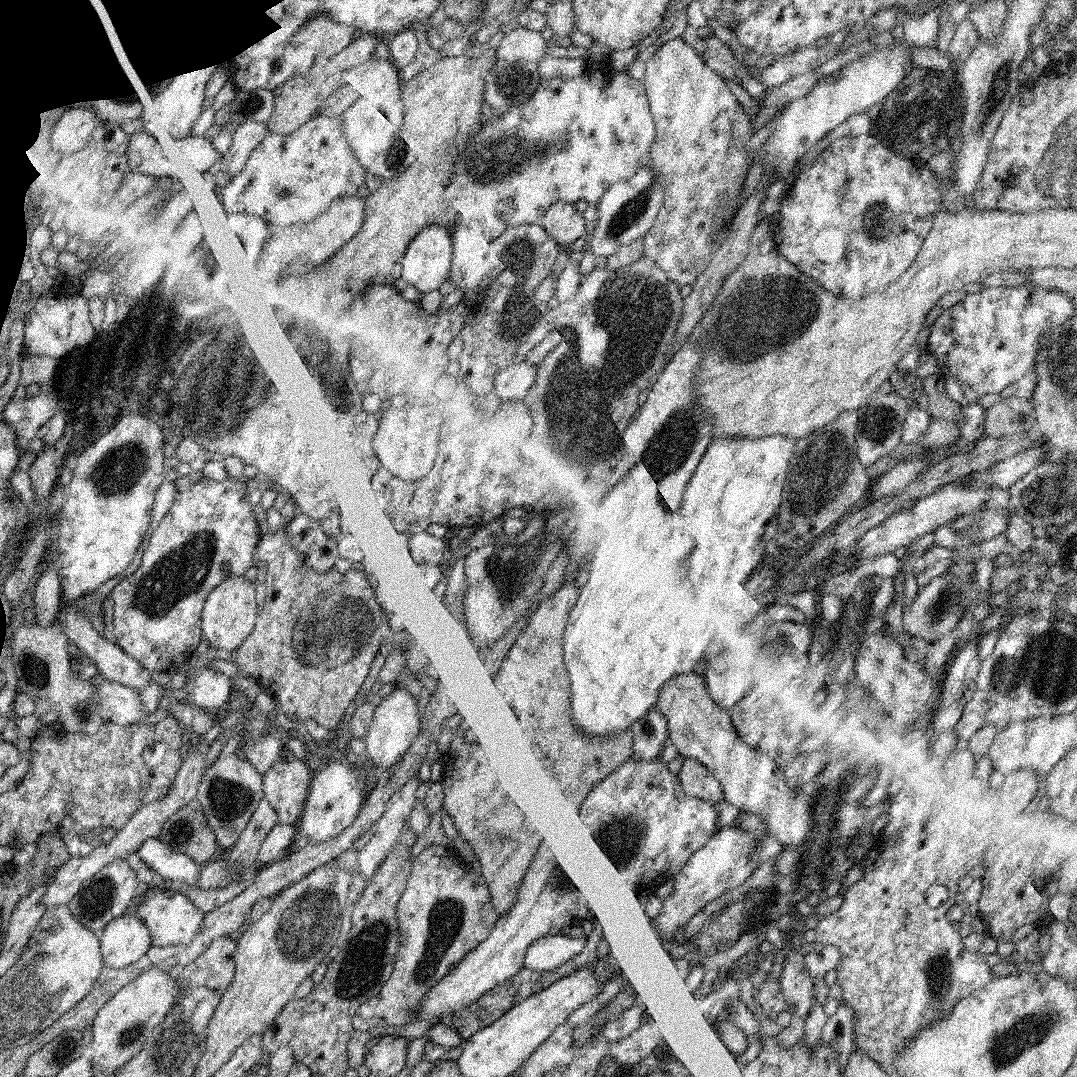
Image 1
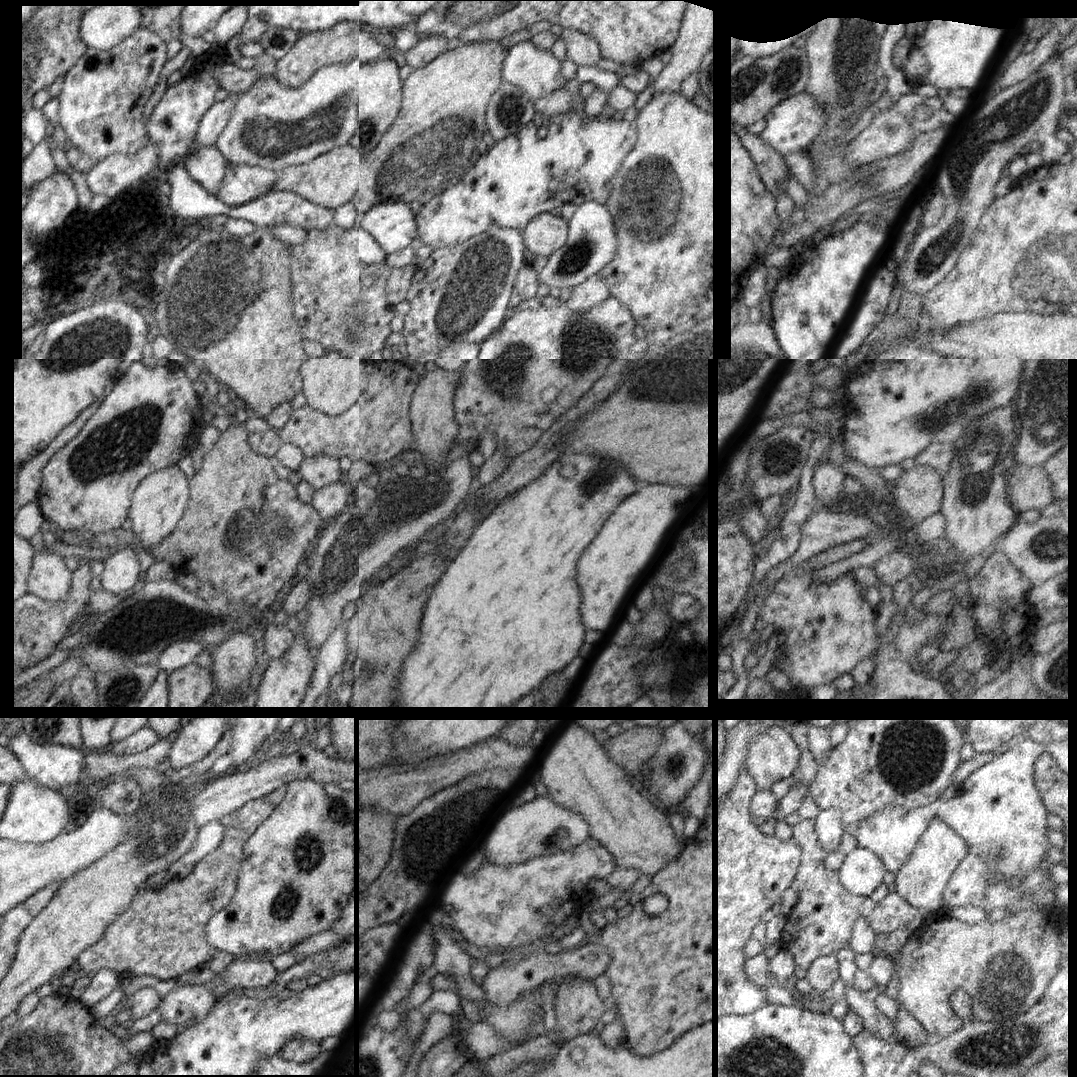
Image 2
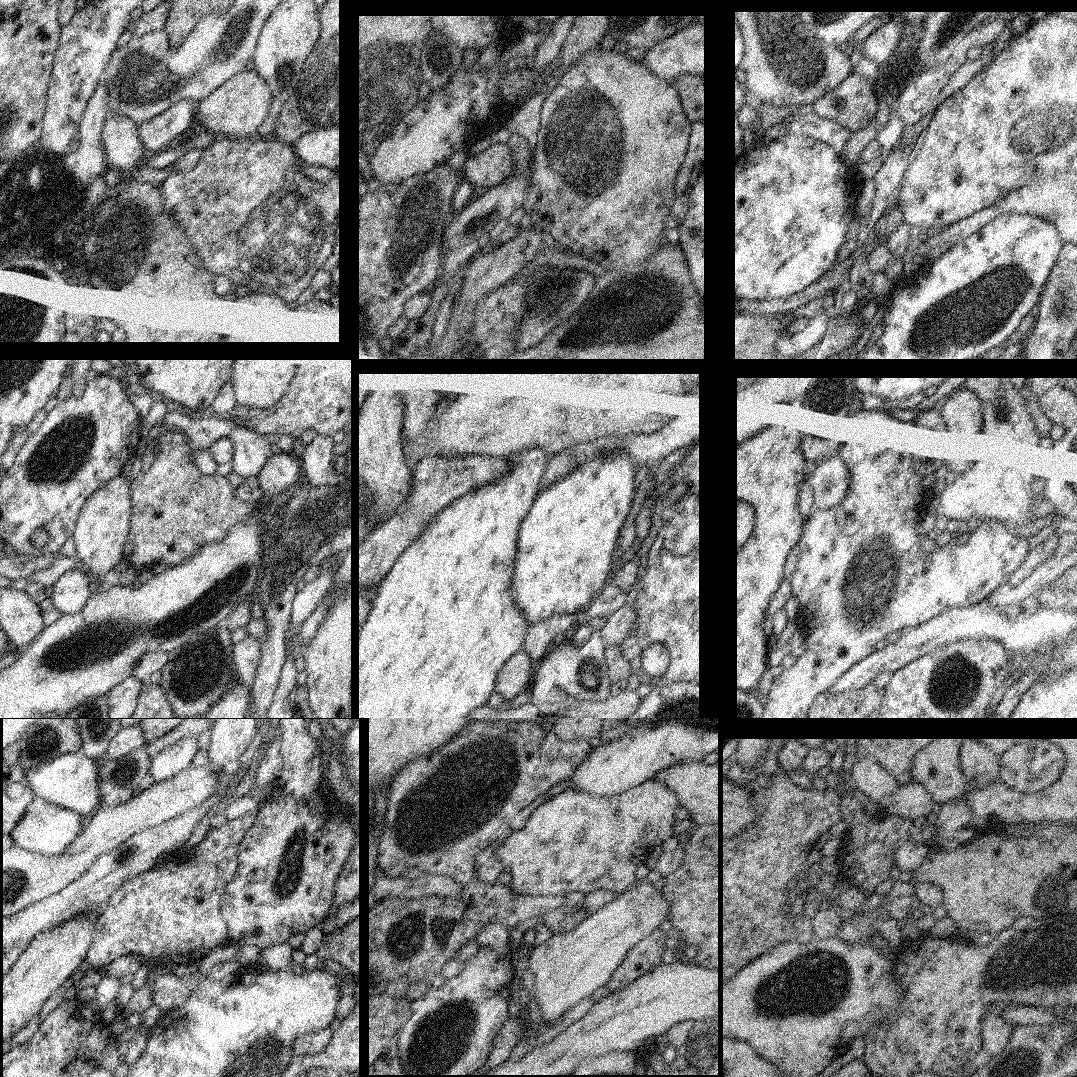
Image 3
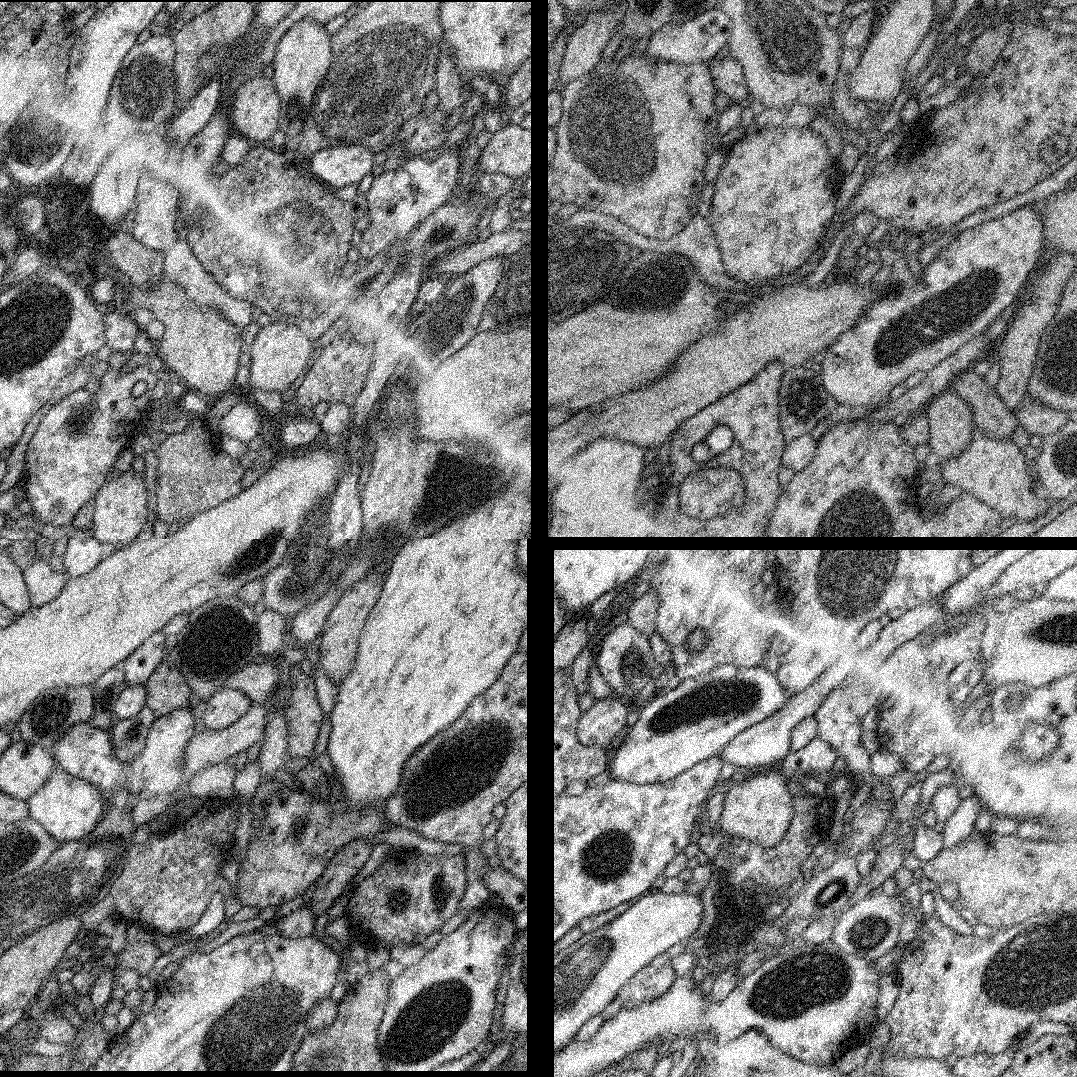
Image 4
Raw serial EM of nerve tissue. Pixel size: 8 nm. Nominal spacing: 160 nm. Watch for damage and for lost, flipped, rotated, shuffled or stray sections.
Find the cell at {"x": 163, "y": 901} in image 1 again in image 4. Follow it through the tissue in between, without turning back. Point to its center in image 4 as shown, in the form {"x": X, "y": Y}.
{"x": 69, "y": 808}

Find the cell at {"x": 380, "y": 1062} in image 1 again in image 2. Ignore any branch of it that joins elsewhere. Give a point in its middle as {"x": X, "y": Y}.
{"x": 245, "y": 974}

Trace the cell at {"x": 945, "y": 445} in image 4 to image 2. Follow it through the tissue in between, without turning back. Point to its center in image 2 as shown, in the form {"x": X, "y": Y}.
{"x": 918, "y": 493}

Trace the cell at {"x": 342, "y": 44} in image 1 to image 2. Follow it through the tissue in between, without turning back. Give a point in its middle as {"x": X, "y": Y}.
{"x": 345, "y": 43}

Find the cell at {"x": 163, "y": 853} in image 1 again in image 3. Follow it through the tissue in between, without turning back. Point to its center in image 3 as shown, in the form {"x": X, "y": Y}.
{"x": 71, "y": 782}

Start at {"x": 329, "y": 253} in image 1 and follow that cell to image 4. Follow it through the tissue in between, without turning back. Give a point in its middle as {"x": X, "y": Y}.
{"x": 255, "y": 106}

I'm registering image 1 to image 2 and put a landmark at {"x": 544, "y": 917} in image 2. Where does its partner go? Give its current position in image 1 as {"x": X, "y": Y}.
{"x": 756, "y": 933}

